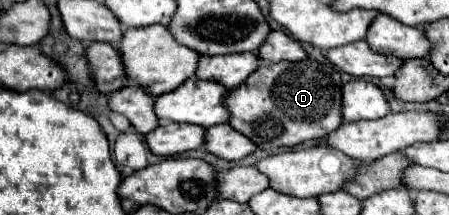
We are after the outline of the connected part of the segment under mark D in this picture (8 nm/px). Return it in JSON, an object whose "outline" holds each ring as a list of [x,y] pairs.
{"outline":[[[313,59],[305,61],[279,61],[279,63],[265,63],[261,65],[251,77],[233,89],[225,97],[225,105],[231,113],[231,127],[249,137],[253,143],[257,143],[259,149],[277,149],[277,147],[295,147],[313,141],[323,139],[327,133],[333,133],[343,123],[341,113],[341,73],[333,65],[319,63]]]}

